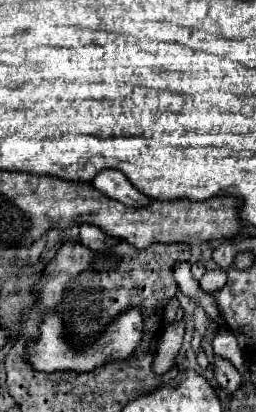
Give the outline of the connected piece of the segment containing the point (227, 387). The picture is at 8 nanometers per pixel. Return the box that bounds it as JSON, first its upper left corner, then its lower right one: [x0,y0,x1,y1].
[212,355,240,395]

